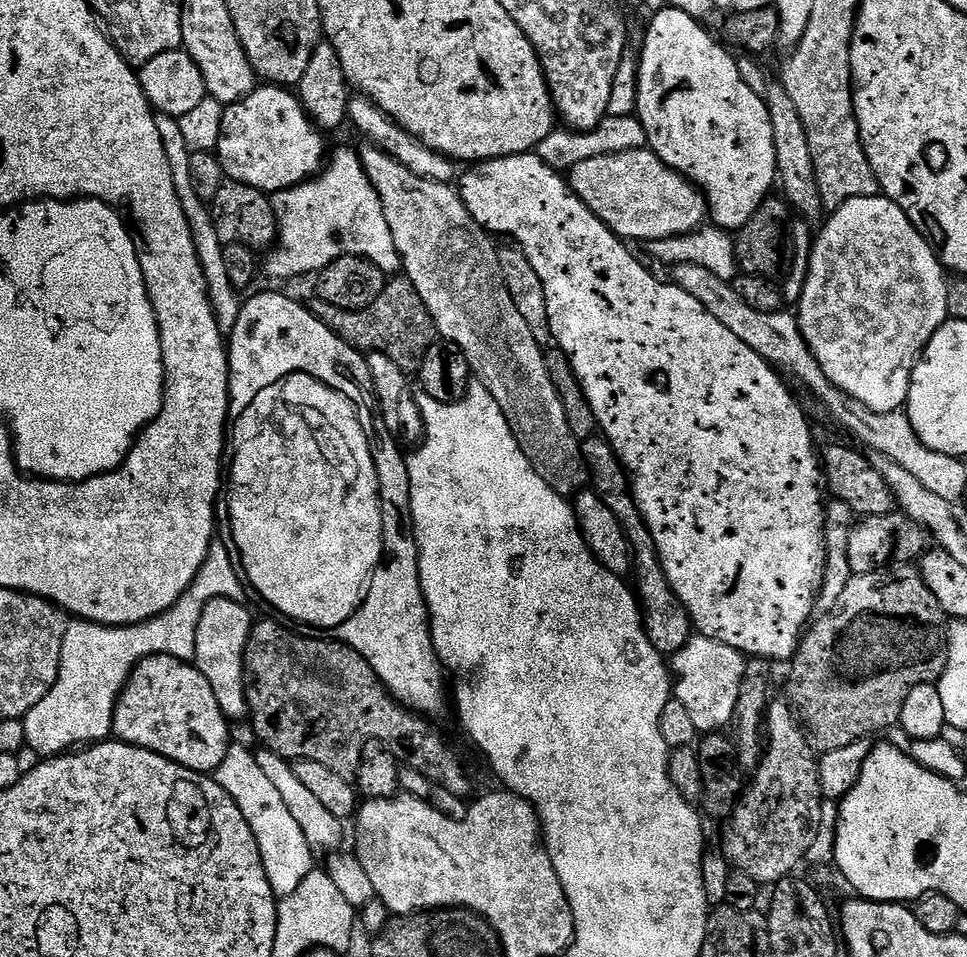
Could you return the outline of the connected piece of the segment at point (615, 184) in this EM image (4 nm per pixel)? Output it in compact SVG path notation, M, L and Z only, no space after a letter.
M647 146L617 152L614 156L586 158L586 162L573 166L566 179L573 194L625 242L685 236L687 232L697 231L706 220L701 193L680 173L666 167Z

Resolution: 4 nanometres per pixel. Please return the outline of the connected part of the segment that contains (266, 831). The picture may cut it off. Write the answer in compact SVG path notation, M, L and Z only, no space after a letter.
M233 743L225 753L214 773L216 783L230 794L230 798L242 812L250 830L256 839L260 851L260 860L264 863L266 878L277 897L289 896L298 888L302 878L314 870L312 855L314 849L307 842L307 836L301 826L294 822L294 817L287 809L285 802L274 786L267 780L257 759L242 745Z

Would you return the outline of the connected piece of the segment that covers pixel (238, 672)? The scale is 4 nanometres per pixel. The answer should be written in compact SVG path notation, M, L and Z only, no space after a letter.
M212 599L199 618L195 634L194 666L212 689L221 712L230 720L247 717L247 685L244 658L254 623L244 604L229 599Z

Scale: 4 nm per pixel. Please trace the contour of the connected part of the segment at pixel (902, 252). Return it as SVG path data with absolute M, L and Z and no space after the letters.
M881 194L878 196L867 196L866 198L850 198L842 206L838 206L831 213L828 221L825 219L819 225L820 233L812 244L812 253L808 256L808 273L804 276L804 285L800 288L800 305L794 308L796 322L800 327L800 333L813 358L818 362L822 374L838 390L844 392L849 400L857 400L872 412L899 412L907 405L908 391L912 381L912 372L916 363L924 355L924 347L934 338L934 334L949 319L948 314L948 286L949 281L944 280L946 269L936 255L935 248L925 240L924 236L910 222L908 215L896 205L895 202Z

